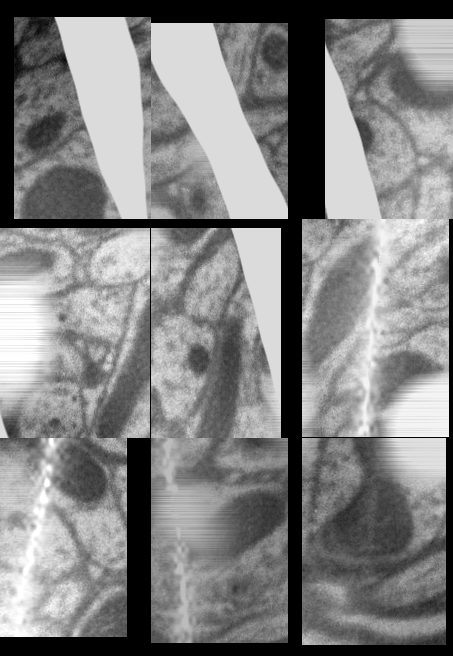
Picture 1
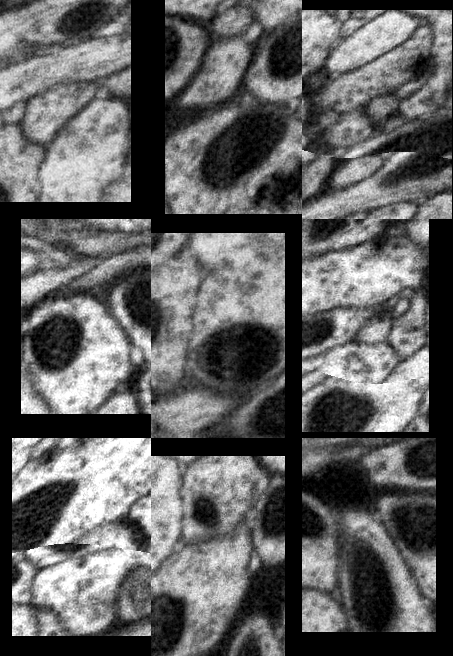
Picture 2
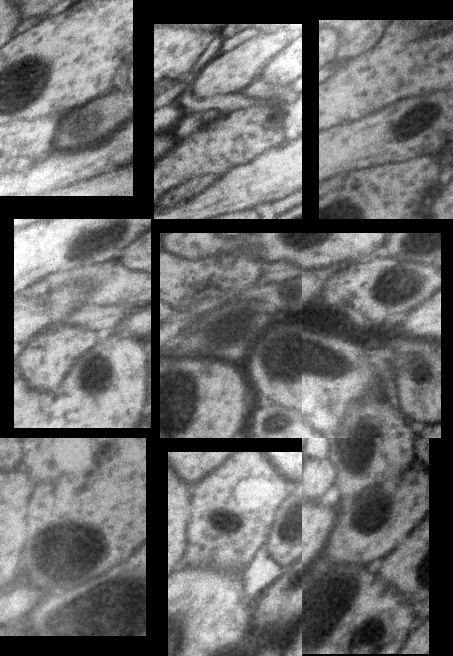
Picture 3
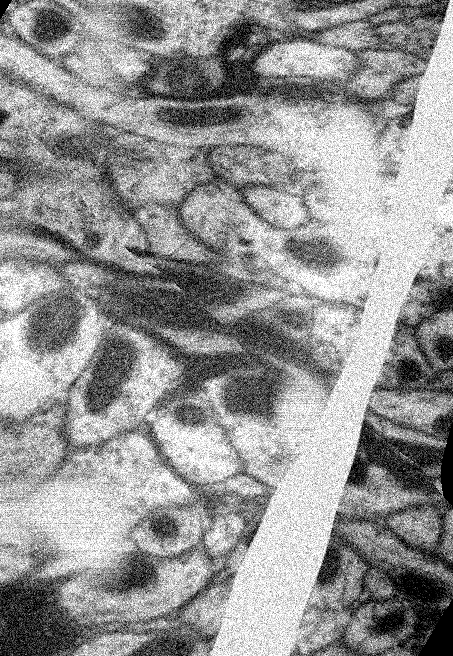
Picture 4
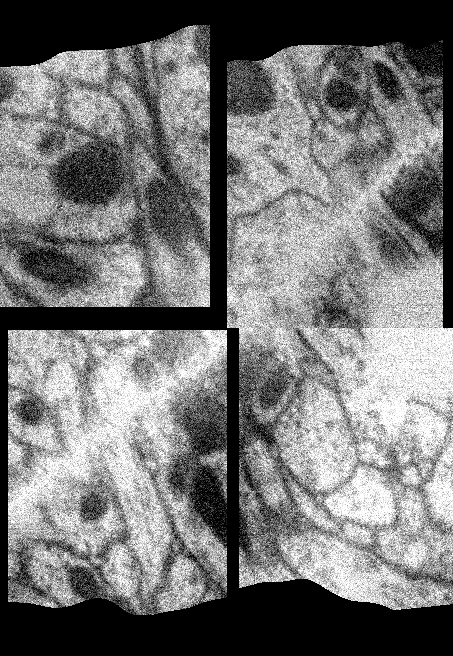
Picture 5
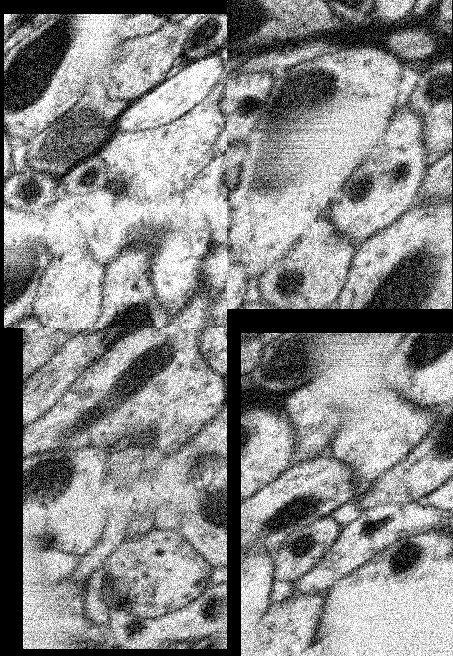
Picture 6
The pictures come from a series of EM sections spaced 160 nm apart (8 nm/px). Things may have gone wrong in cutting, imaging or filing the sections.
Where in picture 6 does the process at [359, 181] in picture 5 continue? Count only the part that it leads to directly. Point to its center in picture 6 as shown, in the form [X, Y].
[92, 174]

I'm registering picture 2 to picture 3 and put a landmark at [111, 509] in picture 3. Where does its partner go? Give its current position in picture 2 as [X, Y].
[273, 326]

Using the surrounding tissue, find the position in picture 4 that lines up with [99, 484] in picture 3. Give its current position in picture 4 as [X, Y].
[21, 420]

